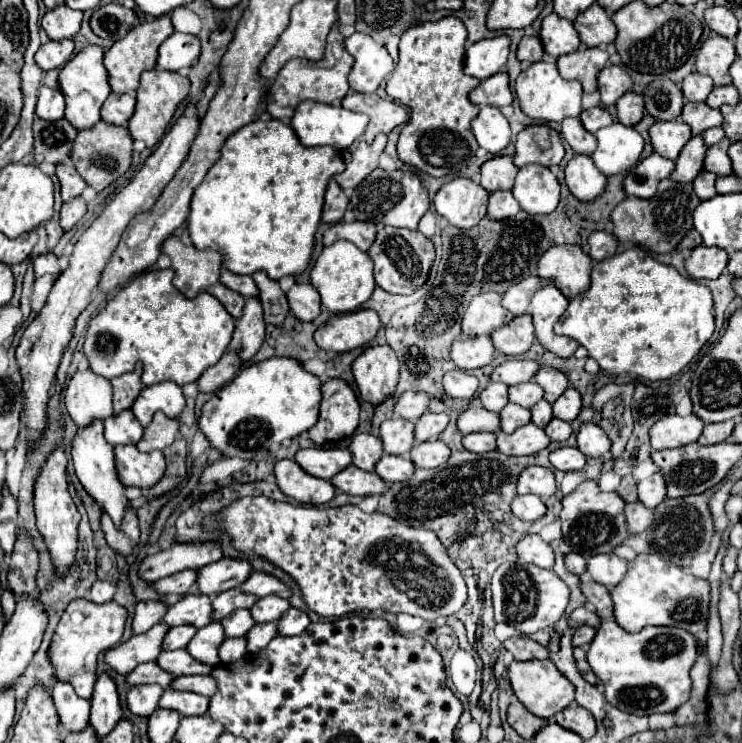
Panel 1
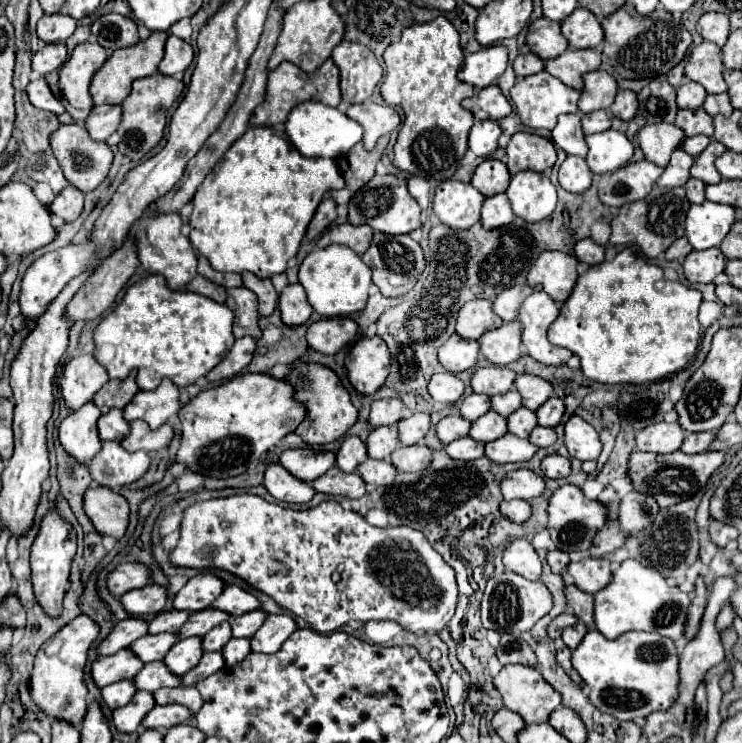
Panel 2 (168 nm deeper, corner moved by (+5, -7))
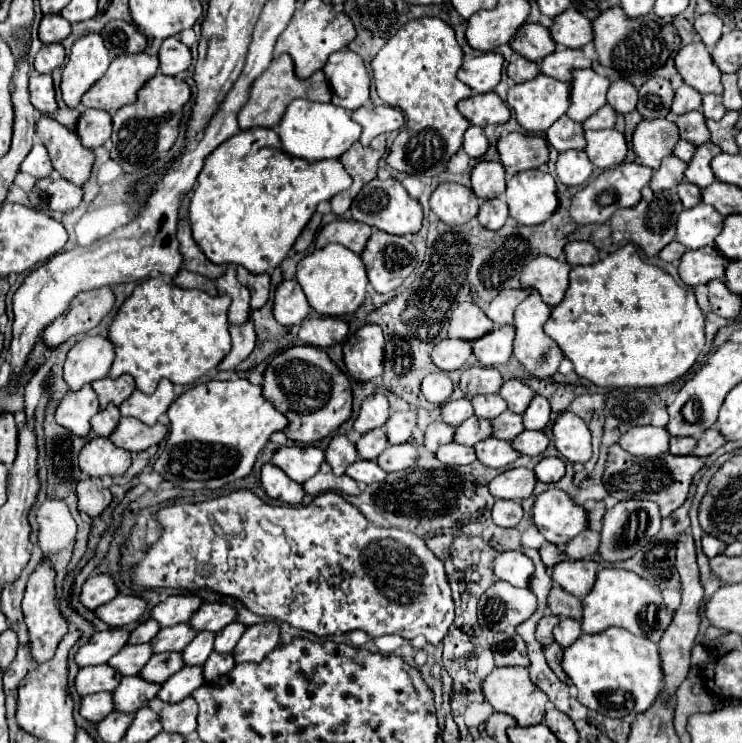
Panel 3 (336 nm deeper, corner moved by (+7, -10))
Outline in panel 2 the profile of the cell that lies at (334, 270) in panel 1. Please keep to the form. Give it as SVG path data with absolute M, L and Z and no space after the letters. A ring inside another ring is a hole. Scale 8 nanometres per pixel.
M330 245L326 249L312 251L300 265L298 279L306 291L306 297L314 311L322 317L352 315L364 309L368 299L368 289L372 285L372 271L364 265L360 255L346 249L346 245Z

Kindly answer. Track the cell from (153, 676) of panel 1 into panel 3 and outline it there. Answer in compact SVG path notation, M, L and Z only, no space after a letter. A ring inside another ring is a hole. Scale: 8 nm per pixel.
M100 692L100 694L88 694L82 698L80 704L80 716L88 722L100 722L112 712L112 694L110 692Z

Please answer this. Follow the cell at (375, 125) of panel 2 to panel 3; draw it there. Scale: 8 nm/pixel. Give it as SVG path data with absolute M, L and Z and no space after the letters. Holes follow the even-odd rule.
M374 104L354 110L352 120L362 126L360 144L364 144L364 146L368 146L370 140L376 138L378 134L400 130L404 124L404 116L400 110L396 110L392 106L374 106Z

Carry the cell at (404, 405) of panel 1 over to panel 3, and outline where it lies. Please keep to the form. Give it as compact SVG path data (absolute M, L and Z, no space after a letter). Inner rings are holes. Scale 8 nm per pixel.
M372 394L362 402L358 418L354 422L354 430L360 434L366 434L374 428L384 426L388 416L390 416L390 410L388 410L386 396L384 394Z

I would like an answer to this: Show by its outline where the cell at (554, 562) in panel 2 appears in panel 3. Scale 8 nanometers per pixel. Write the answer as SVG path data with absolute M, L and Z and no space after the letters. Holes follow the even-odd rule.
M544 542L544 544L540 546L539 554L542 556L542 562L544 562L548 568L552 568L554 564L558 564L560 560L566 558L566 554L564 554L556 544L552 544L552 542Z

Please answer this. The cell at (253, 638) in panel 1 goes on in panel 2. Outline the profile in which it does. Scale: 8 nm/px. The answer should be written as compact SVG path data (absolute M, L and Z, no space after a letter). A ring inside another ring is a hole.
M230 639L230 641L224 645L224 649L222 649L226 667L232 667L232 665L240 663L250 651L252 651L252 649L250 649L250 639Z

